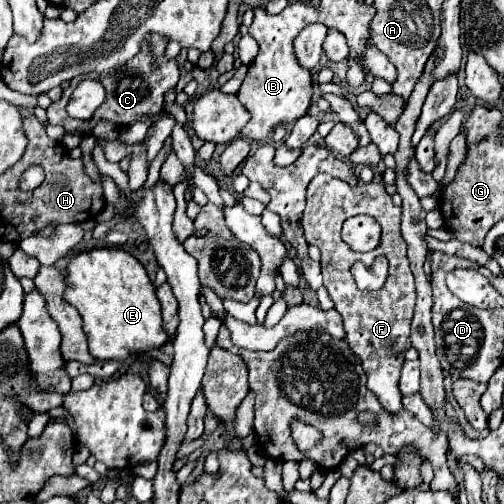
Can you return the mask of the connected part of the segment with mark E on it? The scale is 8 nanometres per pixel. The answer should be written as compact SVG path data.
M97 248L91 252L77 254L67 266L67 288L65 300L73 304L83 318L83 332L89 340L89 354L97 360L117 360L123 362L129 356L147 356L151 350L161 348L169 342L169 334L163 330L161 306L155 296L155 286L149 280L145 268L129 252L115 248Z

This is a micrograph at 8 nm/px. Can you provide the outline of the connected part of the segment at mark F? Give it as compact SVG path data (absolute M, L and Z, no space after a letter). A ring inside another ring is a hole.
M319 174L307 186L307 208L301 218L307 244L315 244L321 250L321 270L325 278L325 288L331 300L335 302L335 310L343 318L347 342L351 350L359 356L361 366L367 374L367 388L379 398L379 404L391 414L397 414L403 410L403 404L401 404L403 394L399 390L399 376L405 364L405 352L407 348L411 348L409 324L411 324L413 308L417 300L415 278L413 278L413 272L405 256L407 246L399 230L399 216L401 216L401 208L397 208L391 202L391 196L385 192L383 184L359 182L355 188L351 188L343 184L343 180L337 180L327 174ZM357 214L371 214L375 222L381 226L381 242L375 250L367 254L353 252L341 240L341 224L347 218L357 216ZM381 254L387 256L389 260L387 286L375 292L359 290L349 272L353 262L375 258Z

